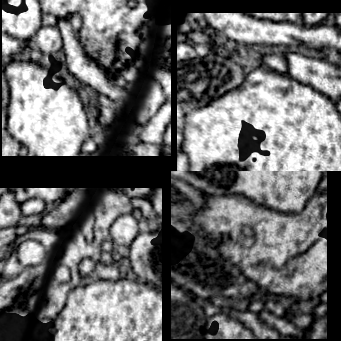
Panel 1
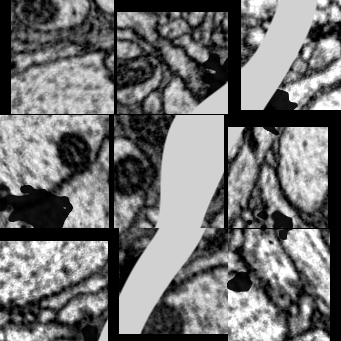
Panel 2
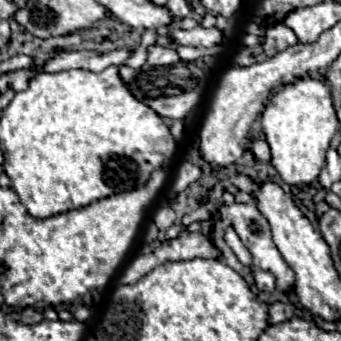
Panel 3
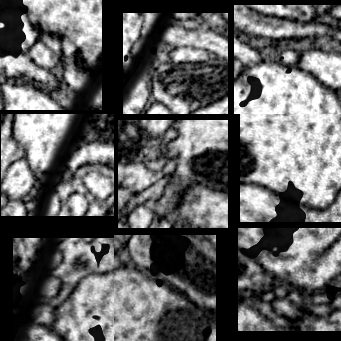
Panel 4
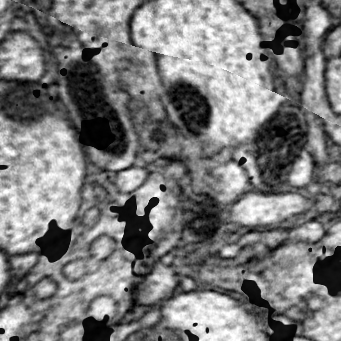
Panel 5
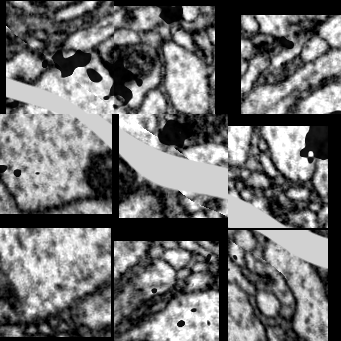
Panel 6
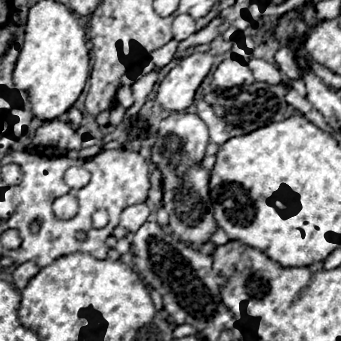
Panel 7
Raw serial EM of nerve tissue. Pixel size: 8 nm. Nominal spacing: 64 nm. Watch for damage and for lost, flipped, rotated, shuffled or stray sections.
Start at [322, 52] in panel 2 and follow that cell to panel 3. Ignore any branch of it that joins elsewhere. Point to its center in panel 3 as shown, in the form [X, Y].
[278, 37]

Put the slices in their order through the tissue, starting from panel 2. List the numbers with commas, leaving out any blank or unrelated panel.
2, 3, 6, 4, 1, 5, 7

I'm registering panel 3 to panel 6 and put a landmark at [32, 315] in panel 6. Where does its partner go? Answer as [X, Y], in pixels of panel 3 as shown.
[51, 302]

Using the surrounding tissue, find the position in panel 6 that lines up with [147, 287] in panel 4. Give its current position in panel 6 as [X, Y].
[161, 316]

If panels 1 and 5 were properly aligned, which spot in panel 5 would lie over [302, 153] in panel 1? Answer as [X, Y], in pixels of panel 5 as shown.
[197, 37]

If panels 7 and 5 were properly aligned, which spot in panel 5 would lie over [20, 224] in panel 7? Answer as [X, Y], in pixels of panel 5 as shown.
[62, 284]

